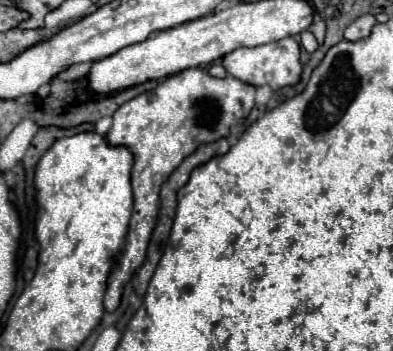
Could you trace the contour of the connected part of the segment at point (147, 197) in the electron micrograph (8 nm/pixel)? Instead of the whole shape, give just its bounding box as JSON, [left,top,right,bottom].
[104,68,256,312]

